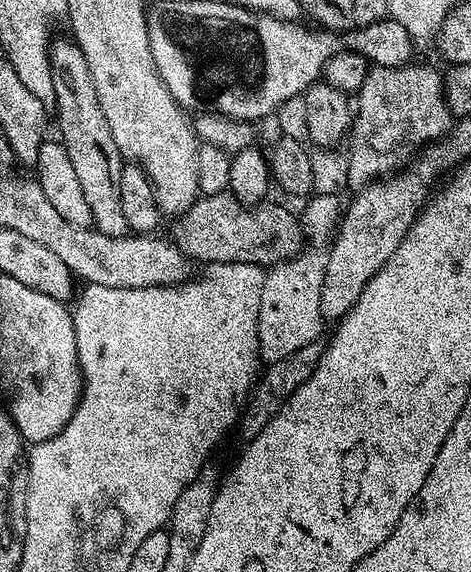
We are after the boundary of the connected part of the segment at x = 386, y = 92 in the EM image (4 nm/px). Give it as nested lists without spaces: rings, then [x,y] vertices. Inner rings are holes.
[[[370,68],[355,94],[355,116],[348,142],[348,188],[360,191],[408,166],[426,145],[453,128],[455,118],[443,100],[443,81],[429,69]]]

